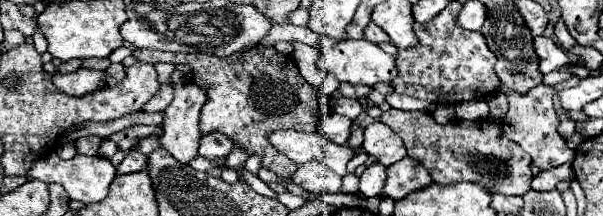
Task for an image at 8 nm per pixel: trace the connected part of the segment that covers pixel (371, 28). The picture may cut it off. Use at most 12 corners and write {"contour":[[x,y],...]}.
{"contour":[[373,22],[365,26],[365,38],[373,44],[389,42],[379,26]]}

